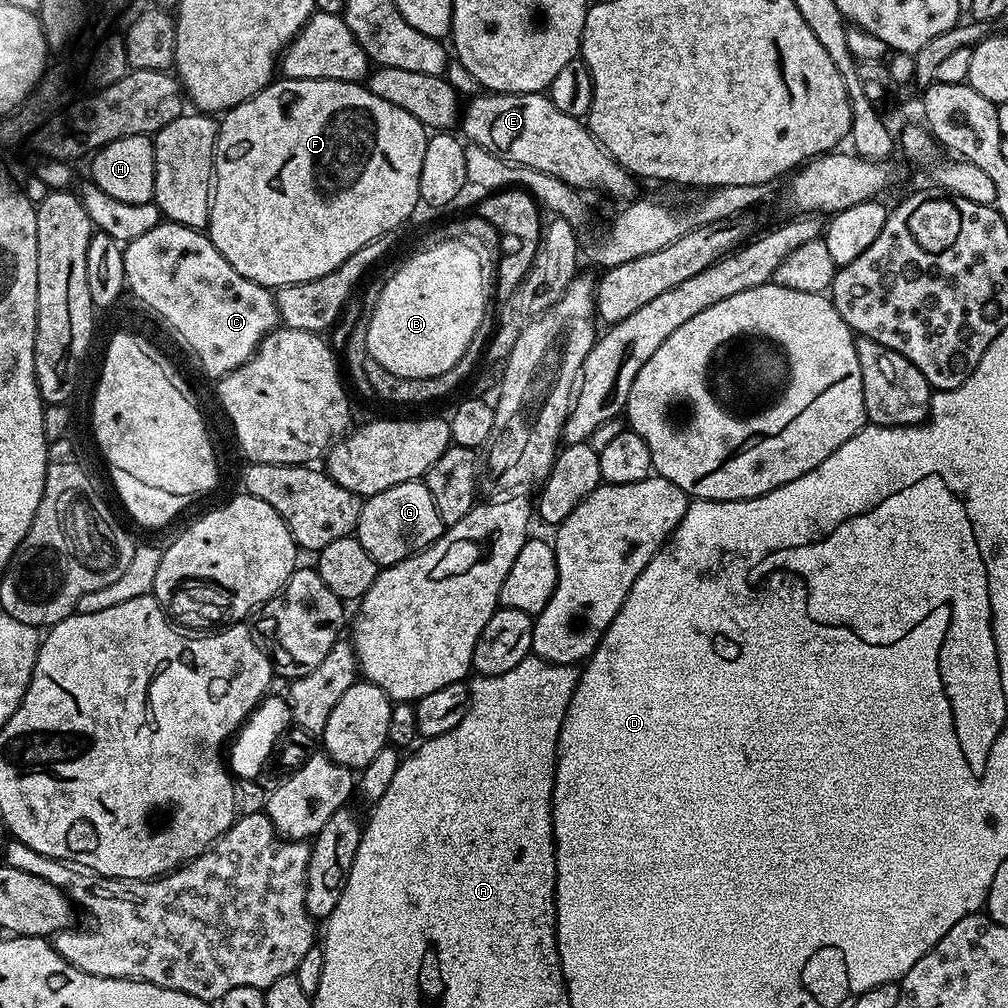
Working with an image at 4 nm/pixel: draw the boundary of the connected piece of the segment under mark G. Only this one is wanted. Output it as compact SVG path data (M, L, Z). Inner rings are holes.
M418 479L390 486L390 490L367 497L361 503L354 535L366 546L366 554L374 558L377 566L387 566L429 548L444 533L445 527L427 483Z

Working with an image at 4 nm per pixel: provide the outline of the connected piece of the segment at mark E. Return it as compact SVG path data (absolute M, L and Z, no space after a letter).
M510 92L507 94L481 94L473 96L467 101L466 107L462 112L462 128L464 124L464 132L462 136L465 141L481 144L486 150L490 150L496 156L500 156L504 160L510 160L514 164L522 166L530 166L534 170L542 170L542 174L554 174L554 178L562 178L562 182L566 182L571 188L577 190L585 190L584 188L597 188L600 192L605 192L608 196L628 196L624 198L632 198L637 195L634 183L634 177L631 172L628 172L620 163L610 155L604 147L599 144L592 131L588 129L587 123L583 119L571 116L570 114L562 114L558 110L558 106L554 106L554 102L548 99L547 95L539 92Z

